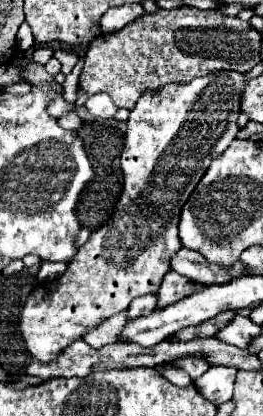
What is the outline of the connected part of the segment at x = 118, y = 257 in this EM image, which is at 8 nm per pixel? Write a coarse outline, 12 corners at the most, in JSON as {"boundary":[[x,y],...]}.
{"boundary":[[245,74],[143,94],[79,130],[93,232],[21,304],[53,362],[155,294],[179,210],[237,138]]}

